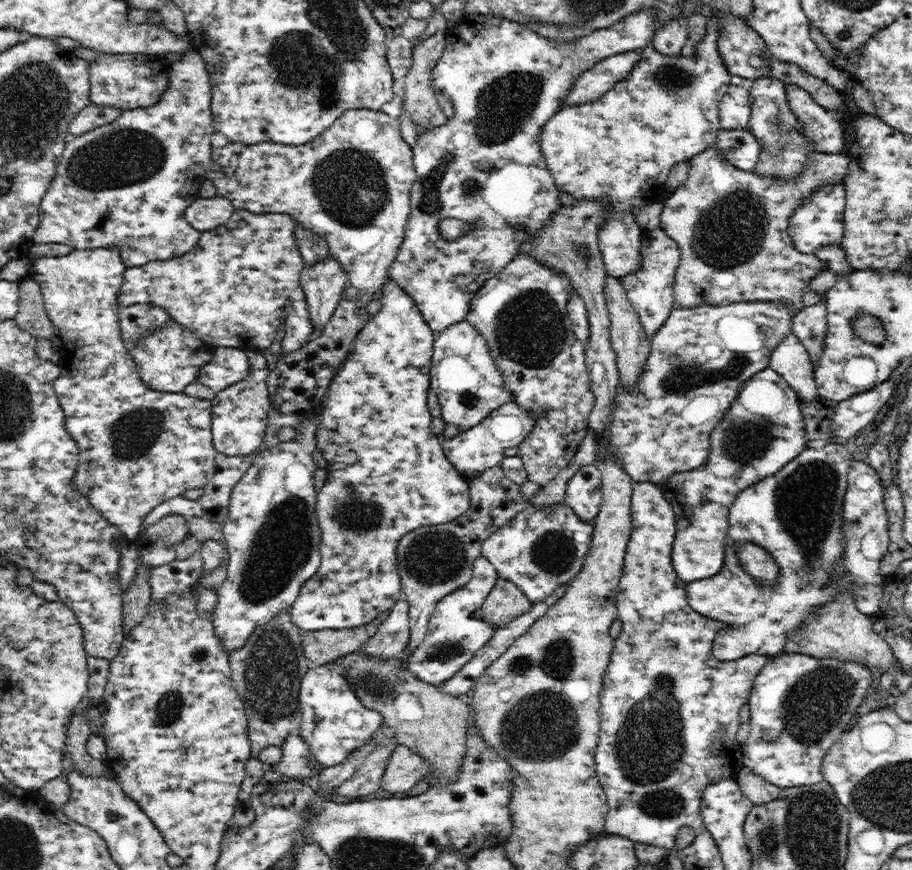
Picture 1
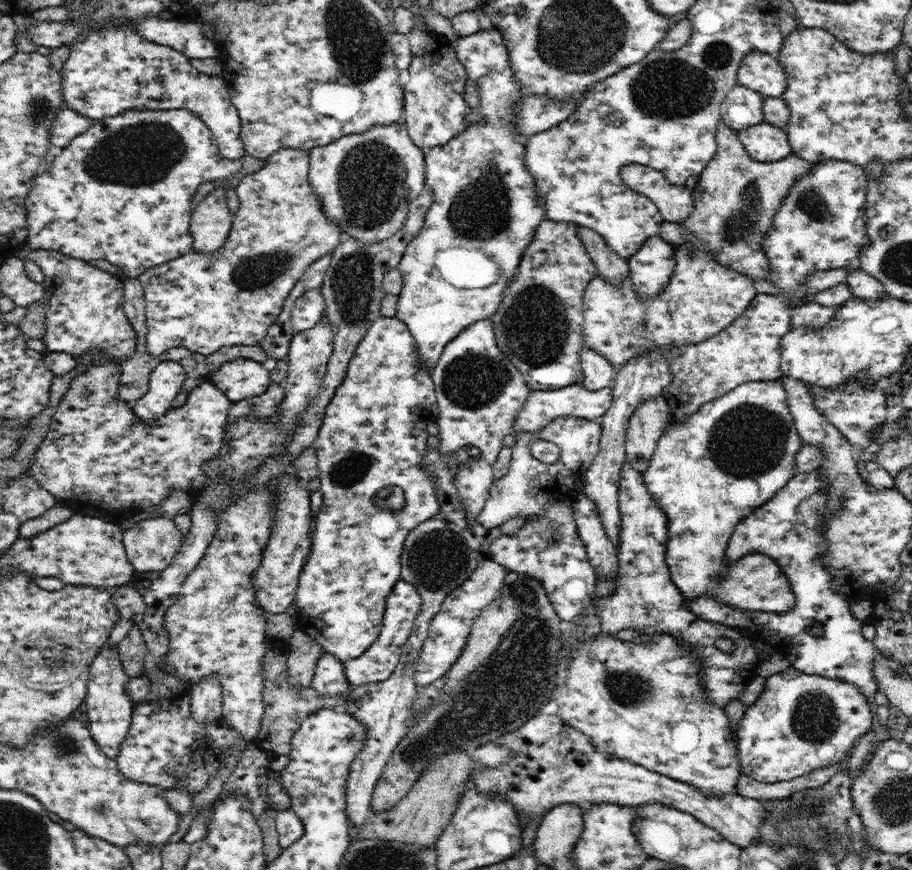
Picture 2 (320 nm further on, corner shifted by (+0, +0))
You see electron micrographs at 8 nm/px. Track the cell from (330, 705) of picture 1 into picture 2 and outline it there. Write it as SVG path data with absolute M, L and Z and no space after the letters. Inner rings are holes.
M324 653L317 662L310 687L320 695L346 695L354 689L349 684L344 663L332 653Z

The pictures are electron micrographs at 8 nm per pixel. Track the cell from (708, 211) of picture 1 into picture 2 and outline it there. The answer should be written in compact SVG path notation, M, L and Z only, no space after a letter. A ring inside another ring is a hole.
M722 120L718 123L715 139L717 151L702 170L693 189L694 210L688 218L680 222L682 227L686 227L692 233L694 240L684 242L681 248L694 253L708 253L720 265L730 267L743 276L748 276L750 280L770 280L771 266L762 248L764 237L773 223L775 212L782 206L782 201L793 187L794 181L806 174L813 163L806 162L794 154L774 162L754 160L738 139L738 131L726 126Z

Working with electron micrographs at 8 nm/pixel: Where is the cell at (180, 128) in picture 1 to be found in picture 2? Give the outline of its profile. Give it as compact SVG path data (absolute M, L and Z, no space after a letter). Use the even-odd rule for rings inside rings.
M168 109L168 110L126 110L118 116L108 116L104 119L93 121L86 132L75 136L59 156L55 156L52 166L46 169L43 174L36 175L33 178L30 195L26 196L26 216L28 223L28 246L31 250L52 249L85 261L90 260L108 260L112 264L122 269L122 277L137 278L143 272L146 272L152 266L160 266L192 252L193 236L189 231L193 209L191 202L197 188L205 182L219 182L219 179L228 178L236 174L242 163L239 160L228 160L220 155L220 149L217 140L196 113L188 109Z

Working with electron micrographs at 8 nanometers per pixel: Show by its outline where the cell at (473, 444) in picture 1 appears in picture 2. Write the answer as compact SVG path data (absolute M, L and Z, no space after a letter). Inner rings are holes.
M581 384L568 385L554 390L533 390L524 402L521 412L518 412L515 421L514 435L531 434L539 428L552 424L558 416L574 416L582 418L586 422L601 421L603 415L610 409L612 402L612 388L606 387L600 390L586 390Z

